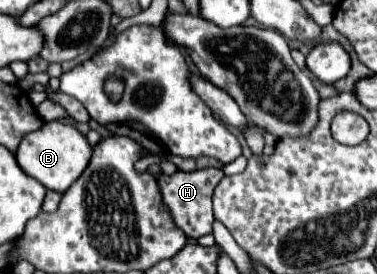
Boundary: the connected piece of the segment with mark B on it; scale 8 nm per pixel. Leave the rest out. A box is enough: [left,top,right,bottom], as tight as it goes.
[16,120,92,192]

